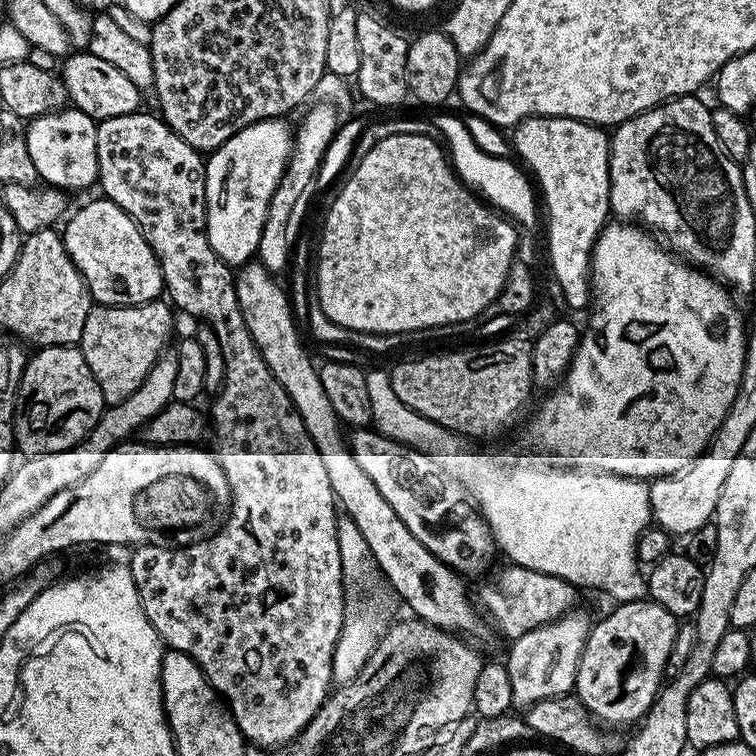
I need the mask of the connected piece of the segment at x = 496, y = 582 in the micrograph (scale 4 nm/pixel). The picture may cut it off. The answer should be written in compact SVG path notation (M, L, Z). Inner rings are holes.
M509 563L507 567L493 580L485 579L485 584L480 588L480 600L478 596L479 607L486 613L494 628L496 623L496 628L505 636L505 641L522 638L522 634L554 622L577 607L578 589L575 584L562 578L554 578L550 574L542 574L538 570L523 568L520 564Z

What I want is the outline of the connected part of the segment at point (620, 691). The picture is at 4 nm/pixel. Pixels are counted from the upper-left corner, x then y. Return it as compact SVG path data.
M650 598L620 602L615 607L605 620L593 623L580 656L574 692L597 721L635 725L652 709L661 690L676 641L678 617Z

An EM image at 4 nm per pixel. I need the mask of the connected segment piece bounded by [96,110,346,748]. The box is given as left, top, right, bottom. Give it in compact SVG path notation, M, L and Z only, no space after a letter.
M139 110L128 114L121 114L118 117L110 117L99 121L96 125L96 137L98 146L98 188L101 188L103 195L107 199L115 202L127 216L132 218L140 232L146 238L150 250L156 256L157 262L160 263L160 272L164 275L164 287L180 288L180 304L192 316L201 316L203 323L211 328L212 332L218 338L218 346L222 346L222 362L224 363L224 381L220 391L215 393L212 404L212 416L210 414L210 436L216 439L216 448L214 455L220 464L220 472L224 480L228 483L228 492L232 495L232 517L225 519L221 523L220 531L209 536L206 540L199 540L197 544L190 544L186 548L154 548L151 544L142 544L135 549L136 552L130 559L132 577L134 586L138 590L138 598L146 618L150 618L150 626L158 630L160 639L173 652L190 654L194 662L200 664L200 669L206 674L206 678L214 686L214 690L219 692L228 709L232 711L232 716L236 724L240 727L240 733L244 735L245 741L249 745L257 744L260 748L280 748L291 745L304 731L304 727L316 717L316 711L323 706L324 701L330 695L330 689L333 687L332 679L332 659L336 643L340 641L340 631L344 629L344 606L346 603L346 589L344 586L344 575L342 574L342 562L340 561L340 551L338 550L338 521L336 521L336 512L338 505L336 495L330 486L330 477L326 475L324 463L322 463L322 454L318 454L318 446L306 434L306 426L298 414L298 410L292 404L292 399L286 394L286 390L274 378L274 374L266 366L262 358L260 348L254 342L250 330L244 321L244 315L238 302L236 293L236 282L234 279L233 269L226 262L214 254L214 250L208 241L206 234L206 186L204 185L204 165L205 157L197 152L195 148L178 134L169 124L164 123L159 115L151 116L145 110Z

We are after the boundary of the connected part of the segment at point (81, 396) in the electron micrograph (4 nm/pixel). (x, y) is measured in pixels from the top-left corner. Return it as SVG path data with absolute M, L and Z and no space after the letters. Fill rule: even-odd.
M55 344L49 348L40 348L37 356L27 361L24 373L20 375L20 388L16 392L16 411L14 413L14 444L24 451L25 457L50 454L51 451L66 451L79 443L99 422L106 405L104 395L90 370L86 358L79 347L67 344Z

